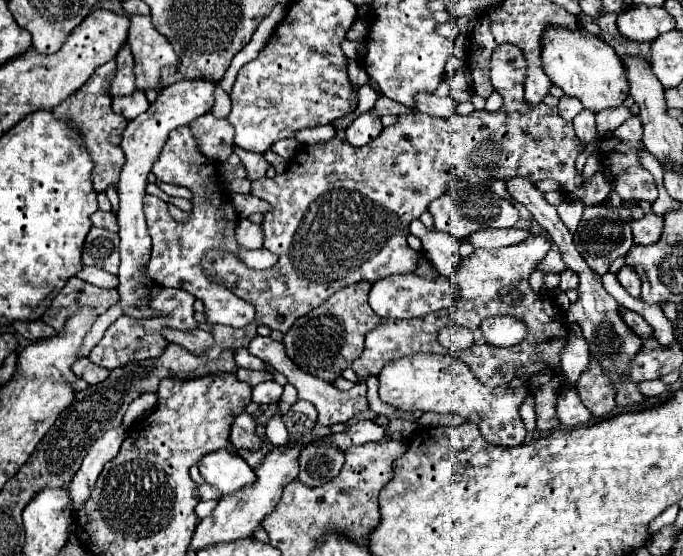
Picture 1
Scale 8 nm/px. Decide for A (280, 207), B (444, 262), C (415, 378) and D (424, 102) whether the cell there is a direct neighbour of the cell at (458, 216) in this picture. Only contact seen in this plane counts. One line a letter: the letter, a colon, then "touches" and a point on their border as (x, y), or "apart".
A: touches (440, 195)
B: touches (448, 234)
C: apart
D: apart

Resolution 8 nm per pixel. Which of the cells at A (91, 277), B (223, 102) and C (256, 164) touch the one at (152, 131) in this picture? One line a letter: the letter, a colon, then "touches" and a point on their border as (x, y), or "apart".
A: touches (118, 281)
B: touches (214, 98)
C: apart

